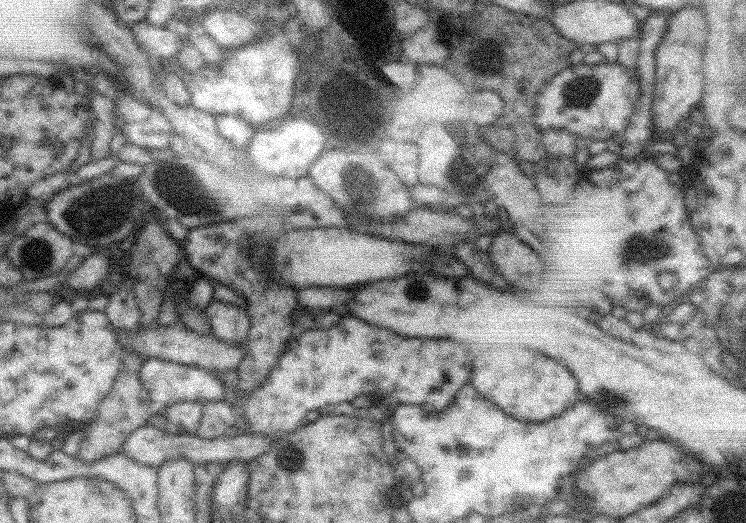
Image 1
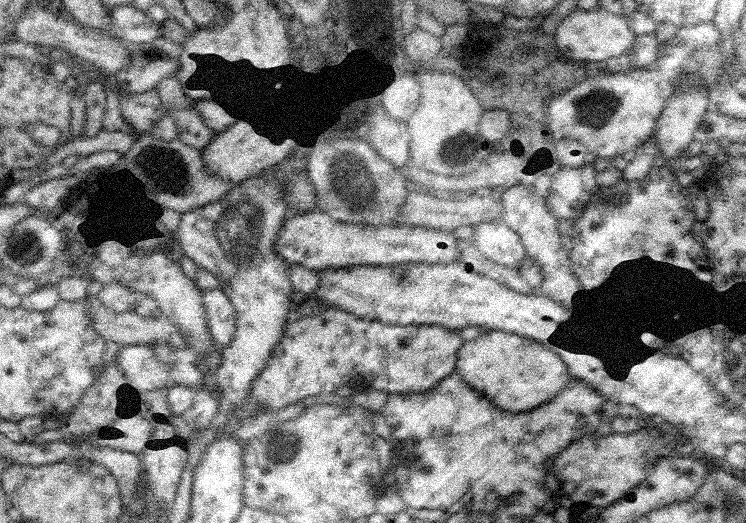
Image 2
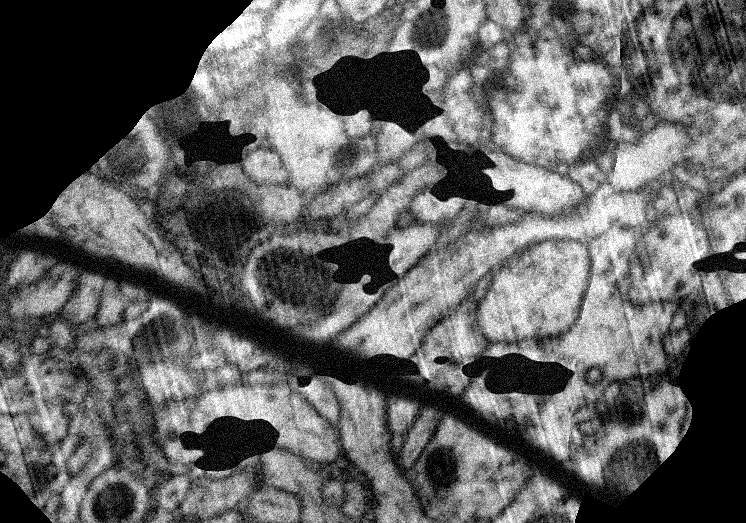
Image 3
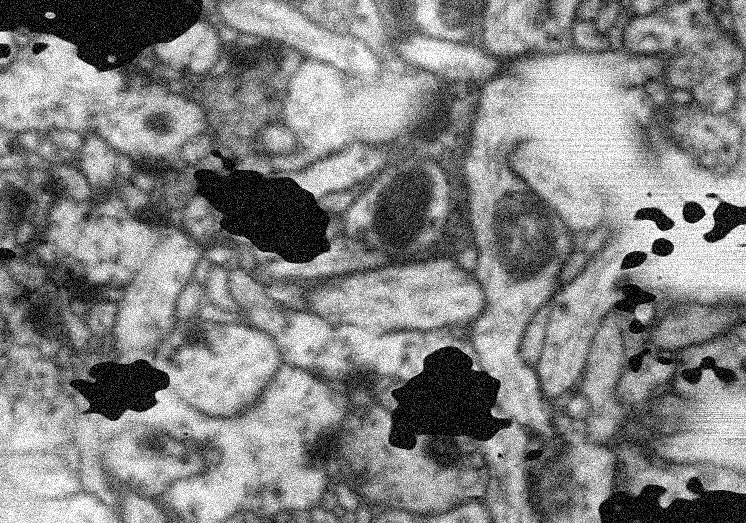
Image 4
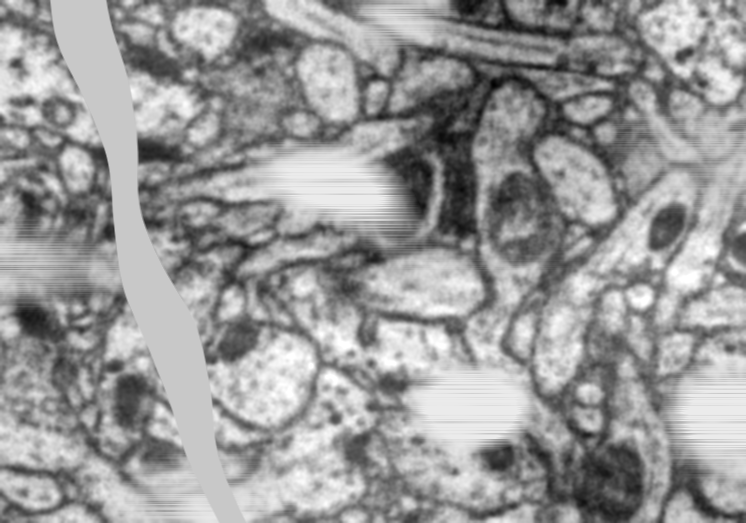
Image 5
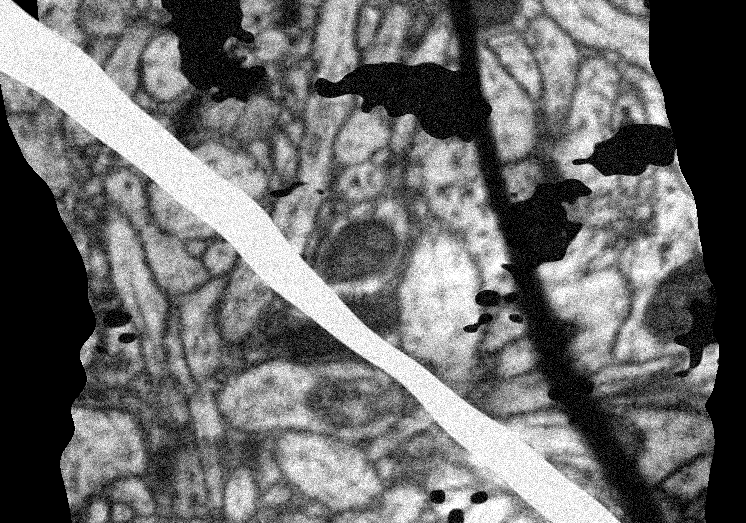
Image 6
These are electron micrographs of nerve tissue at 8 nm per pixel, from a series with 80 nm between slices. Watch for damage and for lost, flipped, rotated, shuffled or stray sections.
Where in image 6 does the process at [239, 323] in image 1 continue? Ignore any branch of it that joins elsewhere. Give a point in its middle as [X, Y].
[524, 354]

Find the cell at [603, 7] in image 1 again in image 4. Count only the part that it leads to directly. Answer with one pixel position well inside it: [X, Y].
[187, 44]

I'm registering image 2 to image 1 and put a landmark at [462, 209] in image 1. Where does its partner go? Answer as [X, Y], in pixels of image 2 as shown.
[451, 195]

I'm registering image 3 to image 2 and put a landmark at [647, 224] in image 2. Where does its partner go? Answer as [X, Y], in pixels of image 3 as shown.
[541, 81]

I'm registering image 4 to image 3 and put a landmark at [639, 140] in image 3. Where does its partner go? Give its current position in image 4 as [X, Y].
[80, 354]

